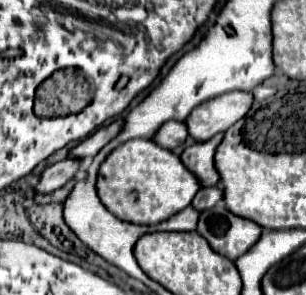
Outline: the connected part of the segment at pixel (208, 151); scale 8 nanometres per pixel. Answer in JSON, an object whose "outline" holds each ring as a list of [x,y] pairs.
{"outline":[[[219,133],[217,137],[211,137],[209,141],[195,143],[181,153],[181,161],[191,173],[197,175],[203,187],[213,187],[221,179],[215,167],[215,149],[221,139],[223,139],[223,133]]]}

